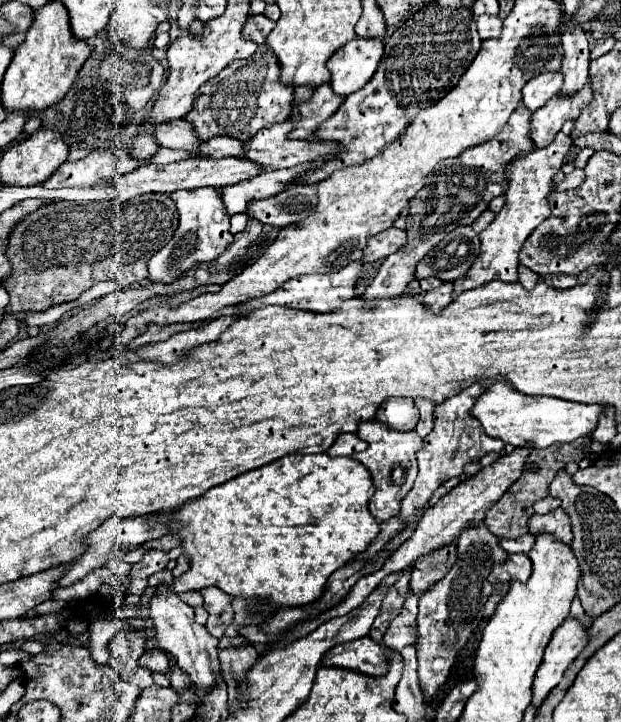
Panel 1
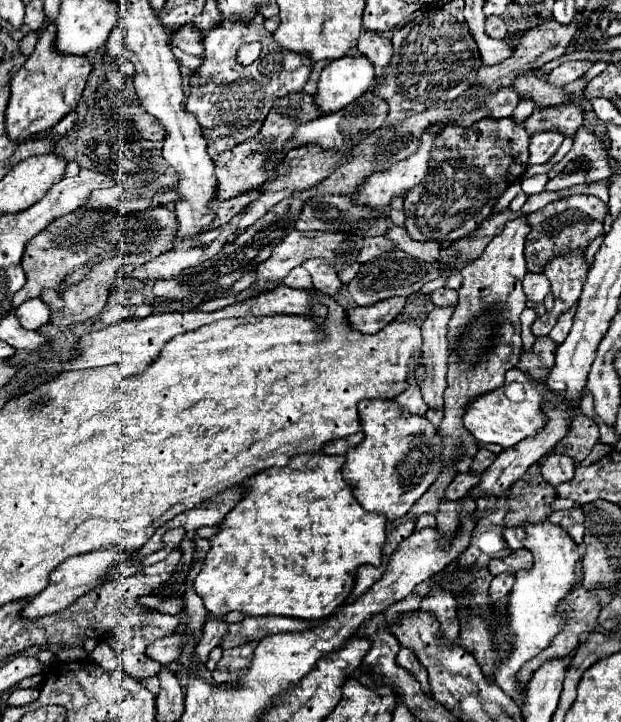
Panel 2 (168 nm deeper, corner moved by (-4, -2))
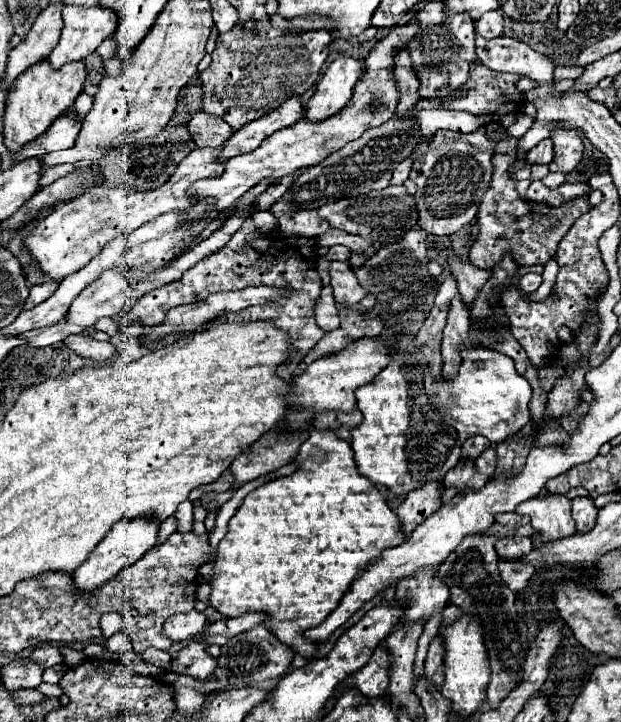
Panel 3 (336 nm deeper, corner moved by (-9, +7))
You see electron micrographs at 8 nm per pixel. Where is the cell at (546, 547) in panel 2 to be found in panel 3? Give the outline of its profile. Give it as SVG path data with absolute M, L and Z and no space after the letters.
M564 494L536 496L532 500L522 502L516 512L522 516L530 516L530 526L534 528L534 548L574 536L578 532L576 522L570 516L570 500Z

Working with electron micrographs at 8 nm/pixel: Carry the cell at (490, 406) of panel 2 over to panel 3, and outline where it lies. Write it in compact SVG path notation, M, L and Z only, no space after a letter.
M402 336L392 346L392 362L370 384L360 386L356 390L358 408L364 416L364 422L350 432L356 468L364 478L368 478L384 492L406 496L408 492L424 486L426 482L442 480L444 474L458 464L458 450L466 438L482 434L490 442L502 442L514 436L518 430L522 430L532 420L528 408L530 398L532 398L530 382L526 380L526 376L516 372L514 360L508 358L506 354L500 354L490 348L464 350L460 372L450 382L444 382L442 376L434 378L430 374L426 360L414 346L414 340L410 336Z

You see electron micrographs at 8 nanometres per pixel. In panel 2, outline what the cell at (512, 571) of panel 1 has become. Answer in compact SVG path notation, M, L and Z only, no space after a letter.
M517 549L515 553L507 555L505 559L495 559L493 563L489 563L489 571L493 575L517 573L521 569L531 569L531 565L533 565L533 555L527 549Z

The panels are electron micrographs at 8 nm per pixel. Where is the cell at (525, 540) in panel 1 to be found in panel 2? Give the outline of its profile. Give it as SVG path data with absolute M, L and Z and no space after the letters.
M511 527L511 529L505 529L503 531L503 537L505 537L505 541L507 541L507 545L511 547L511 549L521 549L523 547L523 531L519 529L519 527Z

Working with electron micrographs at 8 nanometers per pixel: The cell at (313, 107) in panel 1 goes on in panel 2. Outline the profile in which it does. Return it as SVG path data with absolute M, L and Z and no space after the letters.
M291 93L275 101L255 139L273 139L273 149L281 151L299 125L317 117L321 117L321 113L317 111L311 95Z

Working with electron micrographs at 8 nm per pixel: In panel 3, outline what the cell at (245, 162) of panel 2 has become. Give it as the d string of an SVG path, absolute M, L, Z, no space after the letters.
M218 146L218 148L194 148L176 168L176 172L170 176L168 182L164 182L160 188L156 190L132 190L130 186L126 184L116 184L116 186L108 186L106 182L100 184L100 186L92 186L84 192L84 196L78 196L66 204L60 204L56 210L52 210L46 218L42 218L30 232L26 232L24 236L24 244L30 248L34 260L38 262L40 270L44 274L48 274L52 280L62 280L66 278L68 274L80 270L88 260L92 260L104 246L108 240L120 236L120 234L126 234L126 232L132 232L136 230L138 226L146 224L150 218L156 218L158 214L164 214L164 212L170 212L170 210L186 210L196 198L188 194L188 190L192 188L194 182L198 180L206 180L206 178L218 178L222 176L224 172L224 162L218 162L218 156L222 154L224 146Z

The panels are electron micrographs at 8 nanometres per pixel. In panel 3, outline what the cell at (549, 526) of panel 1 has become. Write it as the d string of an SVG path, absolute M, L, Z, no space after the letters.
M574 498L572 500L572 518L576 520L578 532L586 534L594 528L596 522L596 506L590 498Z

